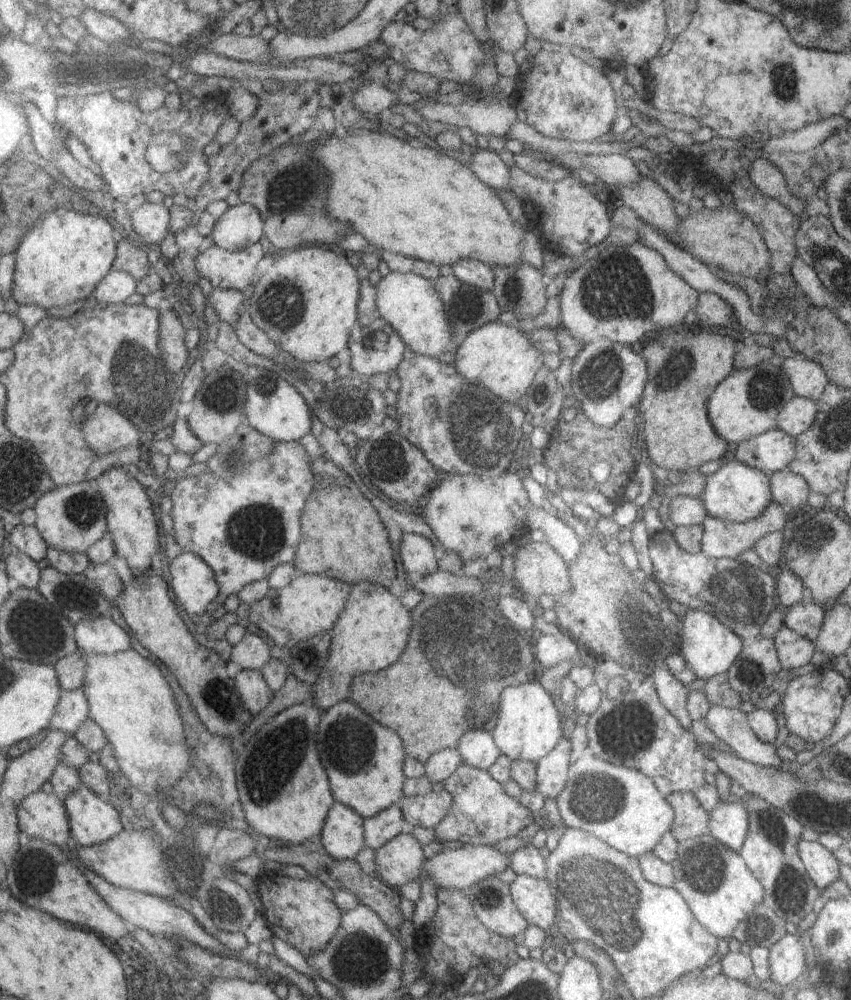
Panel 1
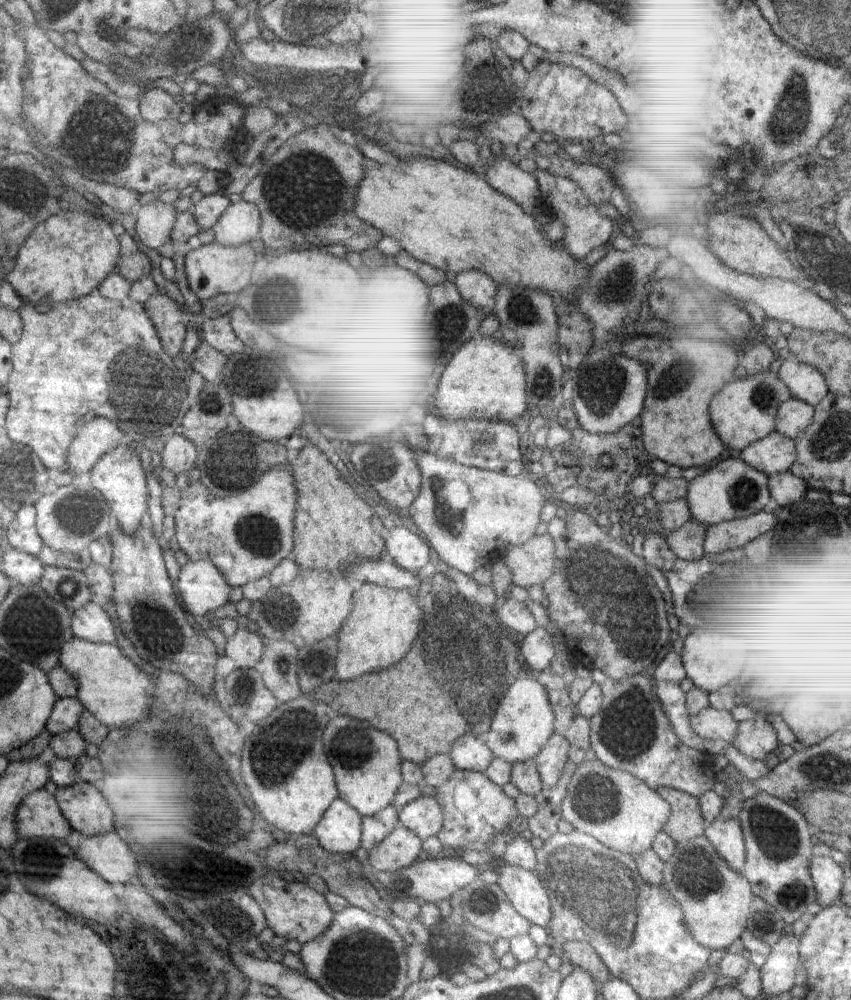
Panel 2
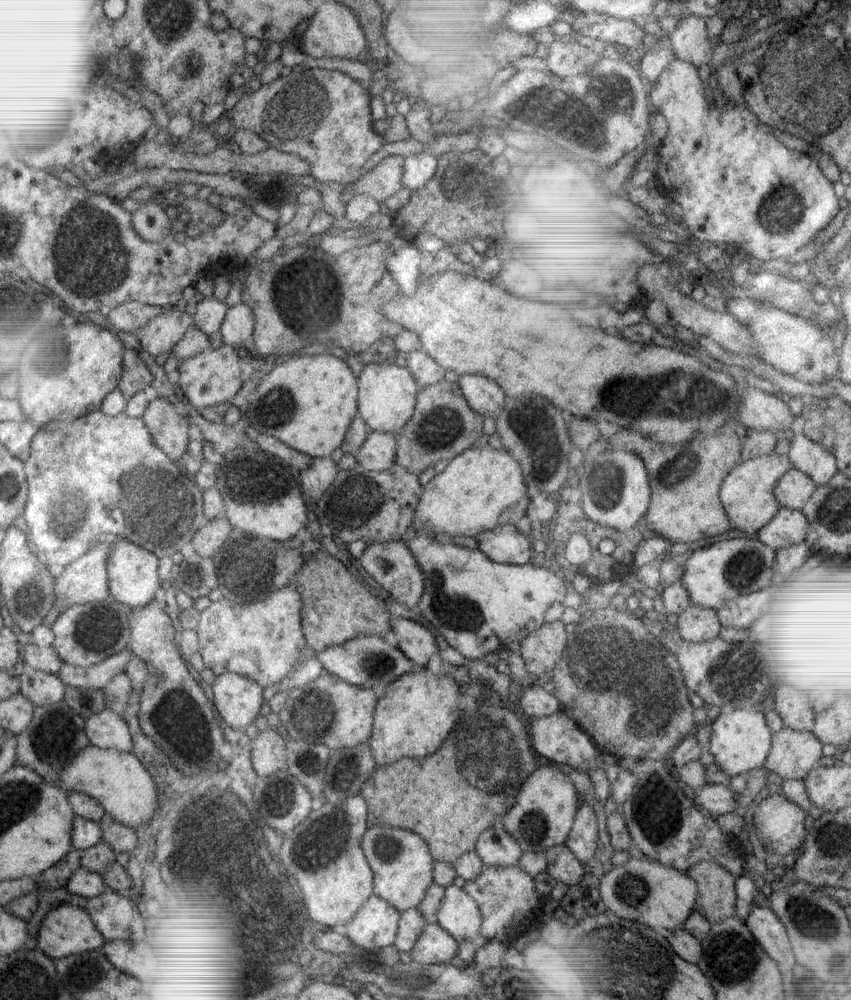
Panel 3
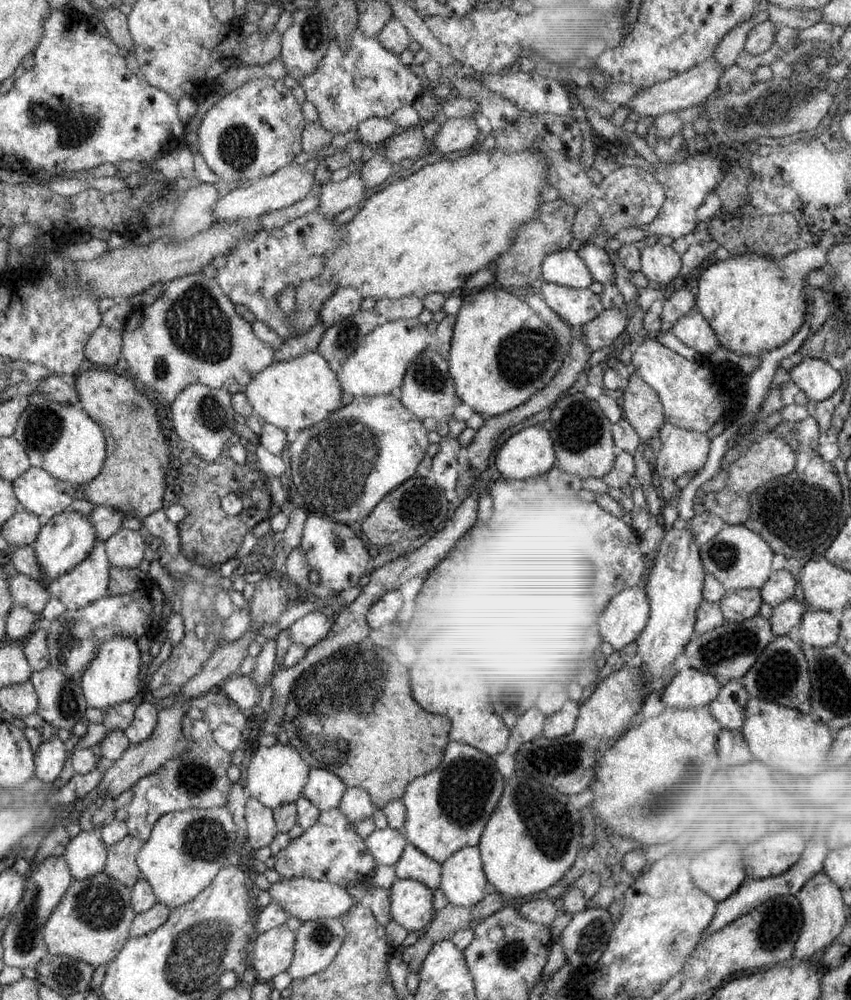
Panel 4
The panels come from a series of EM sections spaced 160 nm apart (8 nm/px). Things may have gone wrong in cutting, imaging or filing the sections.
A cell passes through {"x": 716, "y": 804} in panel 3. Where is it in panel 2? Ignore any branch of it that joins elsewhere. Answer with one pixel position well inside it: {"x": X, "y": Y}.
{"x": 718, "y": 725}

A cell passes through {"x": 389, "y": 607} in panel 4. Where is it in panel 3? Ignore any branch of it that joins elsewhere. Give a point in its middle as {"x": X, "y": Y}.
{"x": 417, "y": 644}

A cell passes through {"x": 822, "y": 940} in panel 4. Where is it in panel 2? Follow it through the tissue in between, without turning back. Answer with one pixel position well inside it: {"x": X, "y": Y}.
{"x": 20, "y": 778}

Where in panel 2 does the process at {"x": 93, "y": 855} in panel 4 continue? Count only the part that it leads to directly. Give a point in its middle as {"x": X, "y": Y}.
{"x": 725, "y": 836}

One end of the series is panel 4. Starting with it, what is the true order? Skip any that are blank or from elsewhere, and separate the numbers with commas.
4, 1, 2, 3

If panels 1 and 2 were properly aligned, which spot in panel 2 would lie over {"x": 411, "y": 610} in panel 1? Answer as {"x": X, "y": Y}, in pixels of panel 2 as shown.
{"x": 411, "y": 610}

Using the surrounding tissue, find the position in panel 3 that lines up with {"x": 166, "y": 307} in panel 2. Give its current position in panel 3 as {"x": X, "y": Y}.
{"x": 169, "y": 419}

